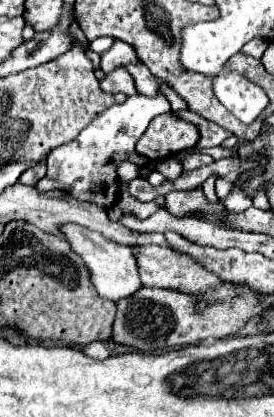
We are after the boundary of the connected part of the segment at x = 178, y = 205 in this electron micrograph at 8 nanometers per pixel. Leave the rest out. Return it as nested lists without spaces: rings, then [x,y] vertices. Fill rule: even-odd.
[[[200,187],[190,191],[170,191],[166,195],[166,209],[176,217],[184,217],[194,211],[204,211],[204,213],[216,213],[218,209],[224,211],[220,203],[210,203]]]

